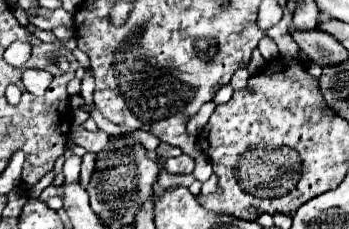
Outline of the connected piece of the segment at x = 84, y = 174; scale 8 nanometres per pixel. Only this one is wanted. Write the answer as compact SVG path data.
M90 152L84 154L84 156L82 156L82 172L80 172L80 184L82 184L84 188L88 188L88 184L90 184L94 166L96 166L96 154L90 154Z

